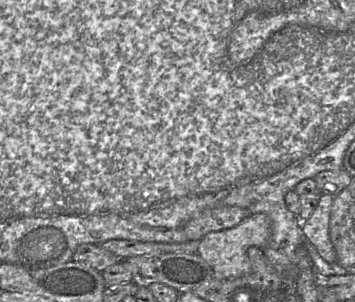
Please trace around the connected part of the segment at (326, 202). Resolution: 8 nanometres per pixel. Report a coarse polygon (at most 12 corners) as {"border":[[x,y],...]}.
{"border":[[322,193],[302,221],[306,238],[329,263],[338,262],[329,232],[334,197]]}

